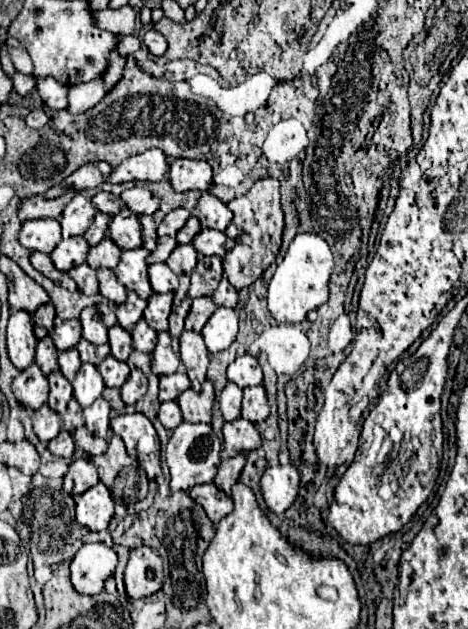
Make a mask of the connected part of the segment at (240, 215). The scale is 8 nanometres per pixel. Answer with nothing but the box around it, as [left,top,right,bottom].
[223,178,283,290]

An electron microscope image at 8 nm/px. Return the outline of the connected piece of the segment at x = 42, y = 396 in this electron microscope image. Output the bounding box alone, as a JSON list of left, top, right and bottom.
[13,364,49,410]

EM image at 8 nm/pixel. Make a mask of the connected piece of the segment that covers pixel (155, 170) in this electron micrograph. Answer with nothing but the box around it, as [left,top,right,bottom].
[109,148,169,184]

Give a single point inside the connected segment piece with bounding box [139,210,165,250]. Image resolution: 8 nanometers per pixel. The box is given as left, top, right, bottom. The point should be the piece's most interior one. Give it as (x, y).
(149, 223)

